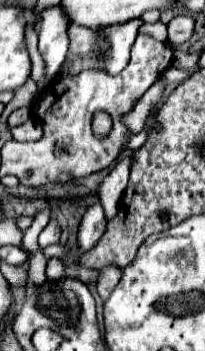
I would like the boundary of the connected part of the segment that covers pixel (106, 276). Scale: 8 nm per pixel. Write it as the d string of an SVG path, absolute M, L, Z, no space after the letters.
M107 267L107 269L101 271L99 283L97 283L97 291L99 291L101 299L107 299L107 297L109 297L109 293L111 293L113 287L117 285L119 277L121 277L121 269L117 269L117 267L113 267L113 269Z

